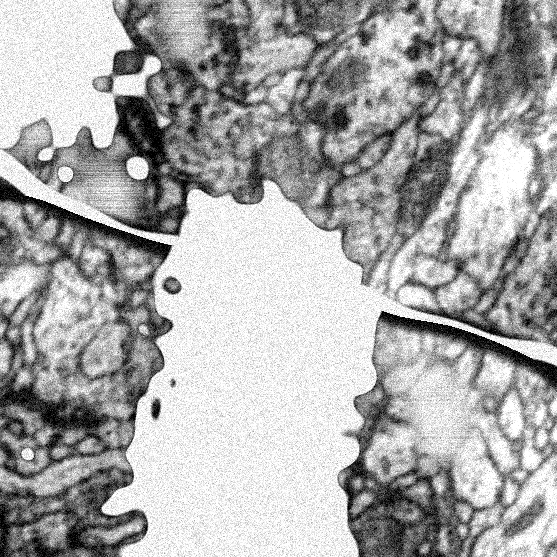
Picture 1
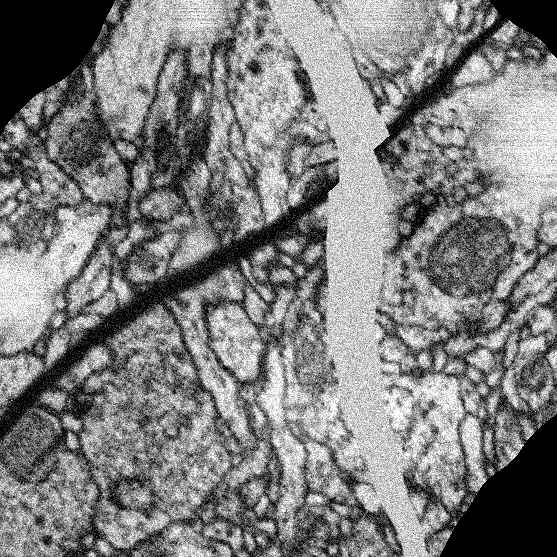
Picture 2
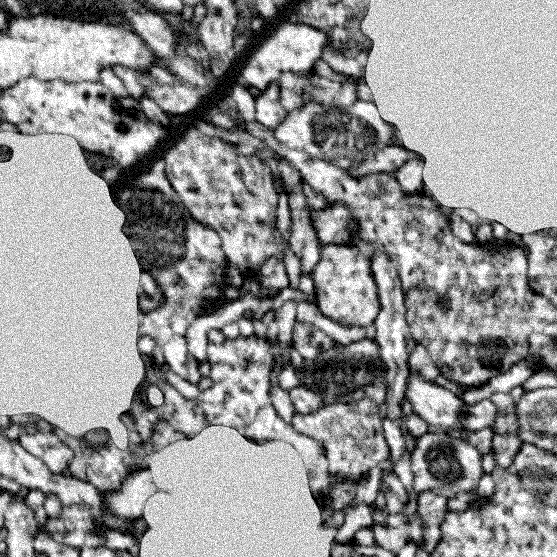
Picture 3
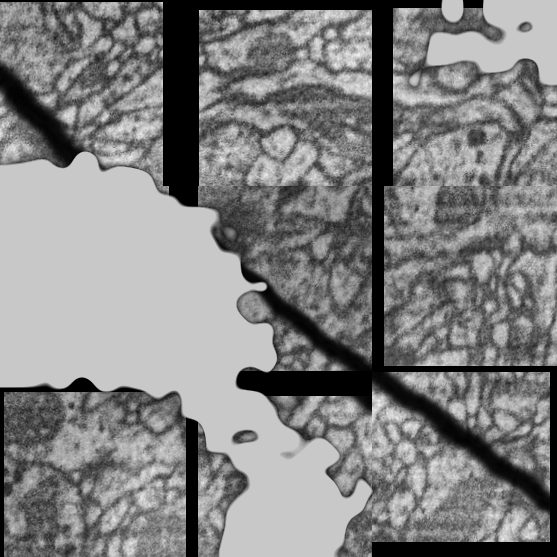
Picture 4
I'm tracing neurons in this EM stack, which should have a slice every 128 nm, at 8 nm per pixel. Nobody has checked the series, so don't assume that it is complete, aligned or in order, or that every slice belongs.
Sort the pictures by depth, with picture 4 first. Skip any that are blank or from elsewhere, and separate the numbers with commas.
4, 2, 1, 3

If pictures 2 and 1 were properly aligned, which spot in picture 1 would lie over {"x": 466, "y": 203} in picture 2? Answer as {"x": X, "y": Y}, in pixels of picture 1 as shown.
{"x": 153, "y": 158}

